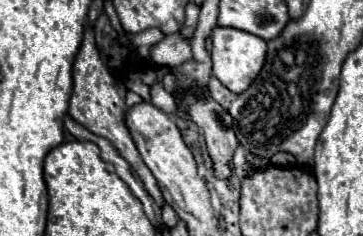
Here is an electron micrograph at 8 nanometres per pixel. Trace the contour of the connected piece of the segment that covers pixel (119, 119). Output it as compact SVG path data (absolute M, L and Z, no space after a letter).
M85 28L85 34L83 34L83 44L79 48L79 54L73 62L73 92L71 92L71 98L69 98L69 116L75 118L79 124L83 124L85 128L89 128L93 134L99 134L103 138L107 138L117 150L119 154L131 164L131 168L137 172L137 176L141 178L145 190L149 192L149 196L157 202L159 208L165 206L165 200L159 192L159 186L151 174L151 170L143 164L141 156L139 156L139 150L129 134L129 128L125 124L125 114L127 114L127 108L125 108L125 94L127 94L127 88L121 80L115 80L111 76L111 72L107 70L107 66L101 62L99 58L99 52L95 48L95 38L93 38L93 28Z

